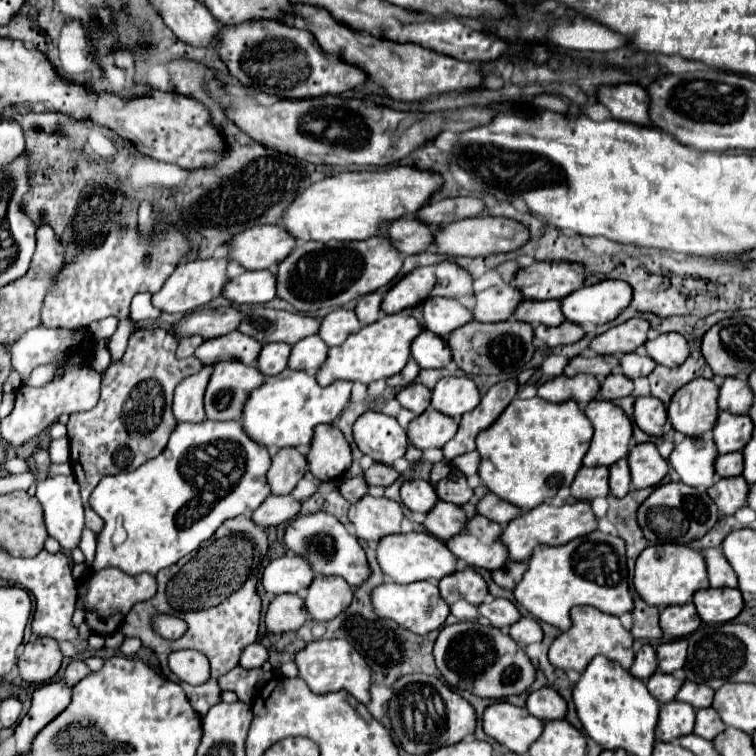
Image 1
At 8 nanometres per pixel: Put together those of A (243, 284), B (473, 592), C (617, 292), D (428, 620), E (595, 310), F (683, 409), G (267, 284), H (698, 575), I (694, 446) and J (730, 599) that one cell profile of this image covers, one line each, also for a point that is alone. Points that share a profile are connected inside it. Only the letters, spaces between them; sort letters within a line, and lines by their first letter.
A G
B
C E
D
F
H
I
J

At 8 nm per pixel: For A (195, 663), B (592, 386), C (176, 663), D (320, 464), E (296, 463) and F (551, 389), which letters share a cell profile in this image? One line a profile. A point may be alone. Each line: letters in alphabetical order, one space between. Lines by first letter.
A C
B F
D
E

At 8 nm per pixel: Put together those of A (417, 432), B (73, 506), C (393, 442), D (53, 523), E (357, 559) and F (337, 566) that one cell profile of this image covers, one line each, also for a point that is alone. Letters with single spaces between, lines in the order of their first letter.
A
B D
C
E F

